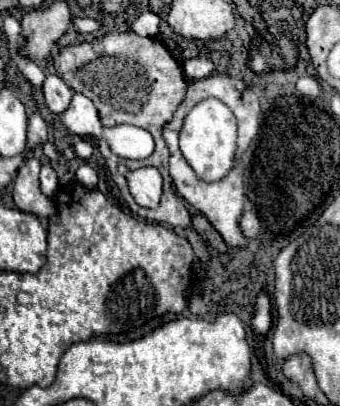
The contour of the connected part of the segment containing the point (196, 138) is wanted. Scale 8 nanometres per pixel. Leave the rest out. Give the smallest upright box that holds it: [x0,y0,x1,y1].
[179,98,237,182]

